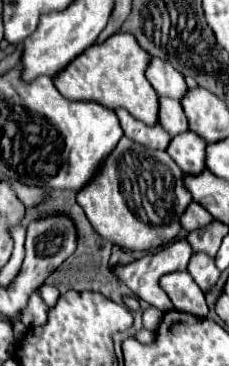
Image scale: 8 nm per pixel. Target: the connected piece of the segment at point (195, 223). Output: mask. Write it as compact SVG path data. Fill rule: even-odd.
M191 202L185 210L185 214L181 216L181 236L185 236L187 232L191 232L195 228L207 226L211 220L213 220L213 216L201 204Z

